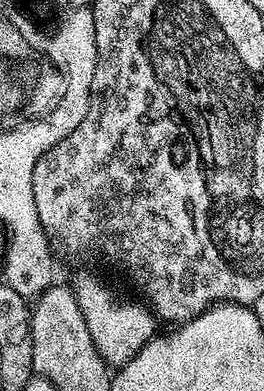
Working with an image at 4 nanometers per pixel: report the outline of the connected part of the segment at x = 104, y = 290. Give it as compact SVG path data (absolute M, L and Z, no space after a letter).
M80 273L76 277L76 282L71 282L70 288L77 297L83 318L86 319L90 339L94 339L98 354L109 367L130 363L130 359L138 355L141 347L157 336L157 318L145 304L135 305L132 301L119 301L112 294L111 287L103 285L98 278L91 277L88 273Z

